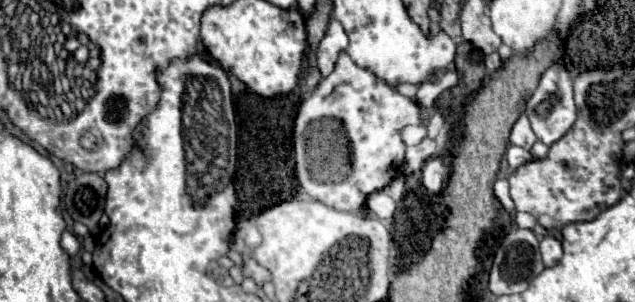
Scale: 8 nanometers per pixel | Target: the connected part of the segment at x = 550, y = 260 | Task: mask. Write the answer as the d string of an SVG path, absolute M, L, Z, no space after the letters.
M546 236L542 242L540 242L540 252L542 252L542 260L544 260L544 266L556 266L558 260L562 258L562 246L560 242L554 238L554 236Z

